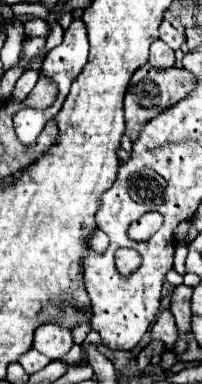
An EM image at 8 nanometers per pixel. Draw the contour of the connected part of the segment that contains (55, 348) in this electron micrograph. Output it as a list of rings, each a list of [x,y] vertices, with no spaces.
[[[44,323],[34,333],[34,349],[50,359],[62,359],[74,345],[72,329],[60,323]]]

